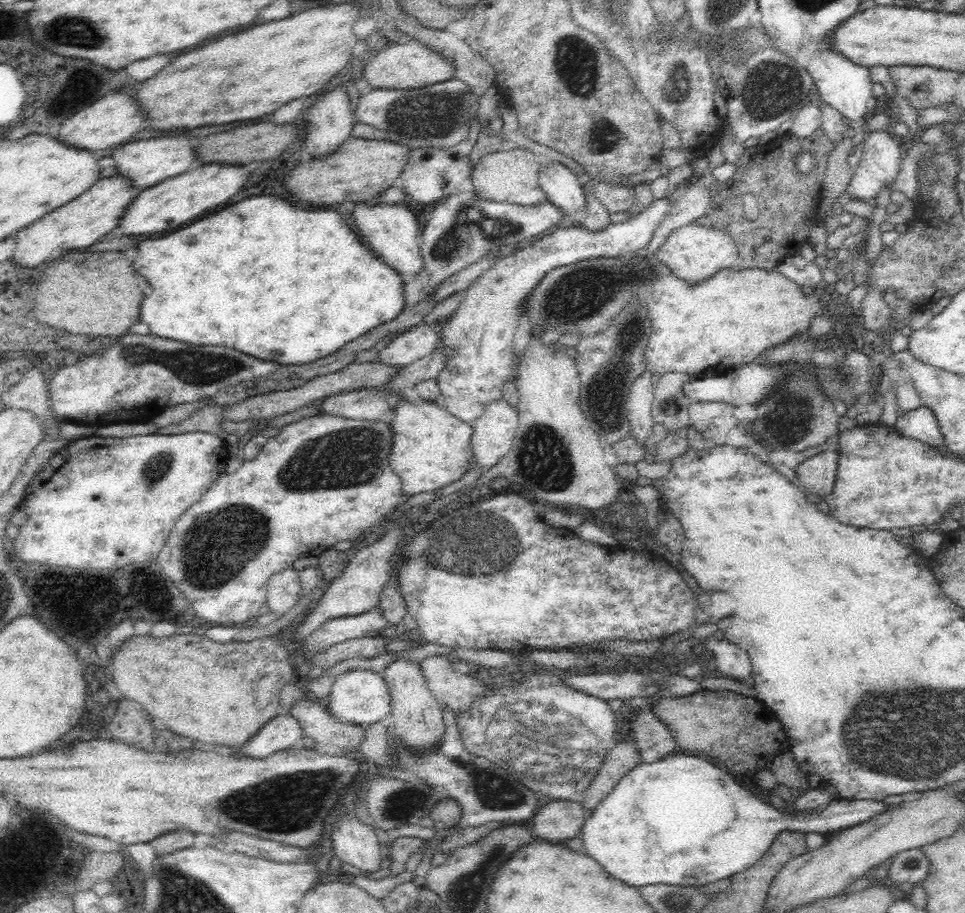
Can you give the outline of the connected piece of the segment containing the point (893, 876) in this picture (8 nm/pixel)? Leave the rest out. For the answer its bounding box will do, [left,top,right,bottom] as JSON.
[888,847,929,883]

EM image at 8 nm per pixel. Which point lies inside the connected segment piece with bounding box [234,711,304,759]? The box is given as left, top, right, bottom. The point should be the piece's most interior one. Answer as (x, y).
(282, 732)

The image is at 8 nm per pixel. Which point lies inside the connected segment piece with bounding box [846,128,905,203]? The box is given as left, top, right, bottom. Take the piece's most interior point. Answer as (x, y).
(882, 156)

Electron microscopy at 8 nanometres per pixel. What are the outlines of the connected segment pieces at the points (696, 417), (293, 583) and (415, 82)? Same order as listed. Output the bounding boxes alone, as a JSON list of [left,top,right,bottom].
[[688,401,744,445],[265,567,300,617],[364,39,452,89]]

